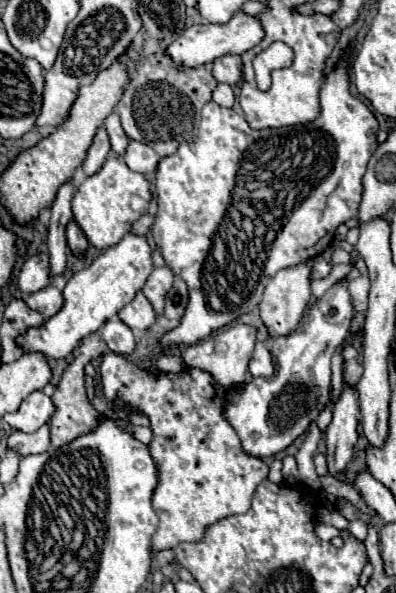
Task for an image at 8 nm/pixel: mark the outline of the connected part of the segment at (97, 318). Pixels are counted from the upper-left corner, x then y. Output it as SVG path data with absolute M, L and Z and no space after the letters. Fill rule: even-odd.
M128 232L116 246L104 250L88 268L76 272L68 280L64 288L62 310L48 318L40 328L30 328L24 336L18 338L18 344L26 352L42 352L50 360L66 358L82 342L84 336L98 332L104 322L108 322L124 308L126 296L128 302L132 300L136 290L140 290L148 280L152 268L152 248L148 246L146 236Z

